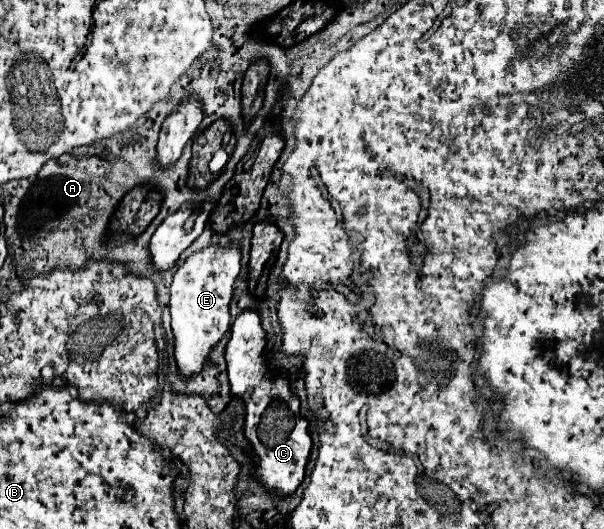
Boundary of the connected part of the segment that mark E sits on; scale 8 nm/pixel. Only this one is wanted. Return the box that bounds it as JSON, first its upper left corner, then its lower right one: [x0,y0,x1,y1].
[171,245,239,379]

